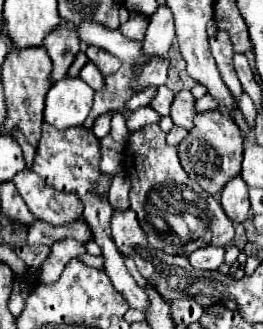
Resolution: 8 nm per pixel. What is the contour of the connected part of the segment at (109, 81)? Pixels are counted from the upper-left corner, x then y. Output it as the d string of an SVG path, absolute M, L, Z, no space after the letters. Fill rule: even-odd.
M122 66L116 74L112 76L106 76L104 78L104 88L94 92L94 101L92 110L84 122L84 128L90 130L92 128L94 120L108 112L108 110L118 110L124 106L124 102L132 96L130 94L130 78L132 78L132 70L128 66Z

